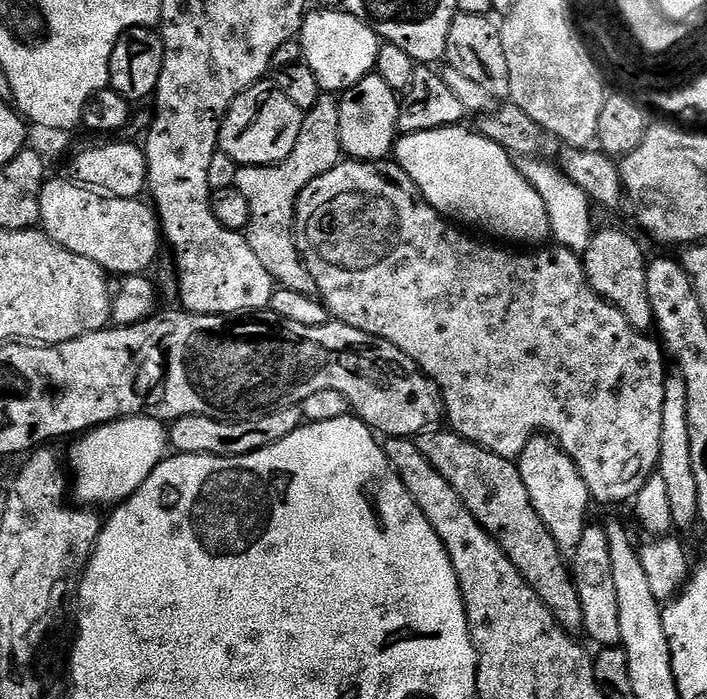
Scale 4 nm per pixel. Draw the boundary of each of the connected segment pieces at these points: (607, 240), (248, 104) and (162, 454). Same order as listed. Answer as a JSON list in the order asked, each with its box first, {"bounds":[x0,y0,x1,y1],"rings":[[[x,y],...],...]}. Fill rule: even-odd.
[{"bounds":[582,228,653,333],"rings":[[[604,228],[595,233],[590,246],[582,253],[584,273],[590,286],[603,300],[616,305],[616,309],[630,322],[632,328],[647,333],[653,327],[650,294],[646,294],[646,274],[649,261],[644,260],[640,244],[620,228]]]},{"bounds":[219,82,305,166],"rings":[[[261,82],[250,86],[228,107],[228,112],[224,116],[224,121],[220,124],[220,147],[219,151],[225,152],[239,166],[253,164],[254,166],[264,166],[266,164],[277,164],[294,150],[294,142],[298,142],[298,130],[302,130],[305,109],[294,106],[282,90],[278,90],[271,82]]]},{"bounds":[72,416,170,506],"rings":[[[126,416],[83,433],[75,444],[72,450],[72,468],[76,471],[74,492],[76,488],[85,505],[115,506],[133,496],[169,455],[170,432],[161,421],[149,416]]]}]

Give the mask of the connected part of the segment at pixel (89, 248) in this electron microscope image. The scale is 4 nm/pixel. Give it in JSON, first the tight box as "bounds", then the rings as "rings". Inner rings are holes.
{"bounds":[40,179,162,276],"rings":[[[45,179],[40,195],[40,224],[42,231],[49,236],[54,243],[78,254],[82,258],[90,258],[105,273],[119,274],[120,276],[134,276],[147,273],[148,267],[156,260],[156,255],[162,248],[162,233],[159,219],[143,199],[127,200],[117,196],[109,196],[97,192],[91,188],[84,188],[81,184],[72,183],[71,179],[52,180]]]}

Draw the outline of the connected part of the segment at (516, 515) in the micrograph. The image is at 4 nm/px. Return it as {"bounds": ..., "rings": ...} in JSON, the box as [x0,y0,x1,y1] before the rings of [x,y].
{"bounds":[415,430,584,633],"rings":[[[429,430],[415,437],[418,450],[454,486],[458,498],[474,514],[474,518],[502,546],[502,550],[514,562],[514,566],[526,578],[526,582],[546,602],[546,606],[556,613],[556,619],[567,632],[579,633],[584,627],[582,602],[576,593],[576,582],[562,555],[558,542],[546,530],[530,494],[526,494],[526,482],[522,482],[519,467],[509,457],[499,456],[458,433],[445,430]]]}

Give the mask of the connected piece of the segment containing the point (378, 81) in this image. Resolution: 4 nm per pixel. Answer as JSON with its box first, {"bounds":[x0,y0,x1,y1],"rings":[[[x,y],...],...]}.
{"bounds":[339,74,400,162],"rings":[[[373,74],[362,78],[362,82],[353,88],[346,89],[339,101],[341,149],[353,160],[371,162],[385,159],[398,139],[400,100],[397,92],[386,86],[380,76]]]}

